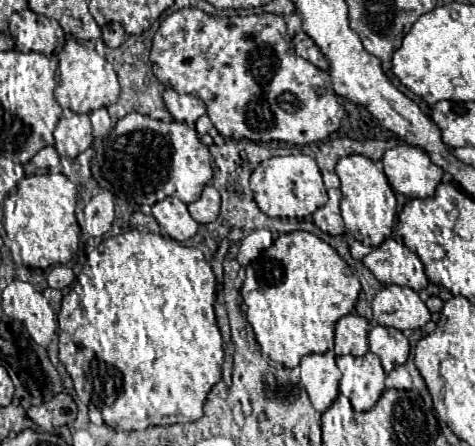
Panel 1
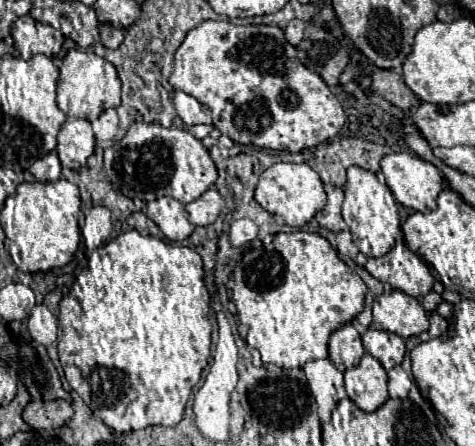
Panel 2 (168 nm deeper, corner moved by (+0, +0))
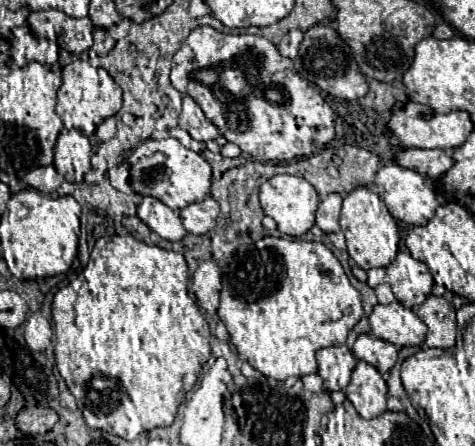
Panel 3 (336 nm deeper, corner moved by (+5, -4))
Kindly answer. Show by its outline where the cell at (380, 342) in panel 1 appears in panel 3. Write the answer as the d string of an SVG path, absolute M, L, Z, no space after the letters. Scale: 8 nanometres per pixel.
M370 334L358 336L358 340L354 342L354 348L352 348L352 354L358 360L372 364L380 374L388 372L398 358L398 350L394 344L380 340L376 336L370 336Z

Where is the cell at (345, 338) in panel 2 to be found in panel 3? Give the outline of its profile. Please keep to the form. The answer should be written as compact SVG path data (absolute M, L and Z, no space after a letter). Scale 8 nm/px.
M346 344L328 346L316 352L318 374L324 378L328 390L342 390L350 382L350 374L356 366L356 358Z

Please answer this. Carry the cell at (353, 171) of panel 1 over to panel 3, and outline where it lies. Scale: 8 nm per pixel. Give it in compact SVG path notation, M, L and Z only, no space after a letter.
M356 186L344 198L340 226L342 226L342 232L346 236L350 258L364 270L388 266L398 252L398 242L400 242L398 224L396 224L394 216L388 212L386 204L380 200L380 196L366 186Z

